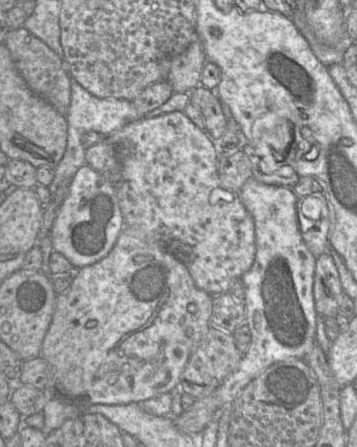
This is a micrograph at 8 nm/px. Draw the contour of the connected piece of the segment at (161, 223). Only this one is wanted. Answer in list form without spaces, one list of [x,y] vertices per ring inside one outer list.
[[[182,111],[145,117],[103,137],[107,137],[117,149],[120,180],[114,188],[124,218],[124,227],[136,231],[140,234],[137,237],[156,243],[181,261],[199,289],[211,296],[228,293],[231,284],[241,279],[254,262],[255,225],[239,192],[221,181],[212,140]]]

